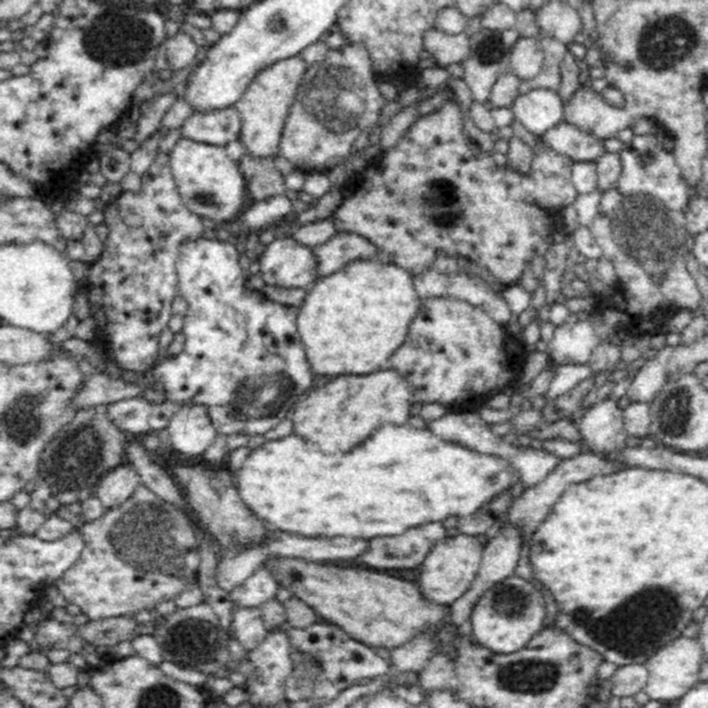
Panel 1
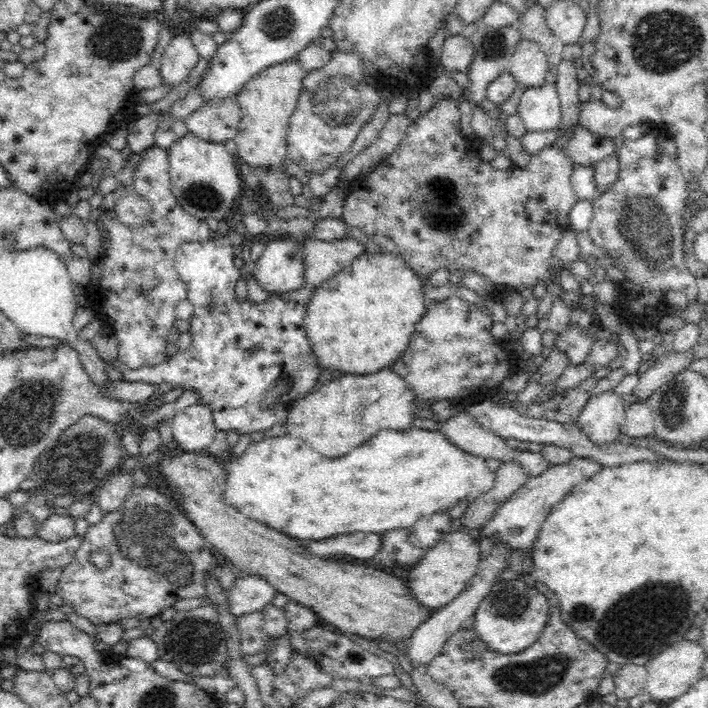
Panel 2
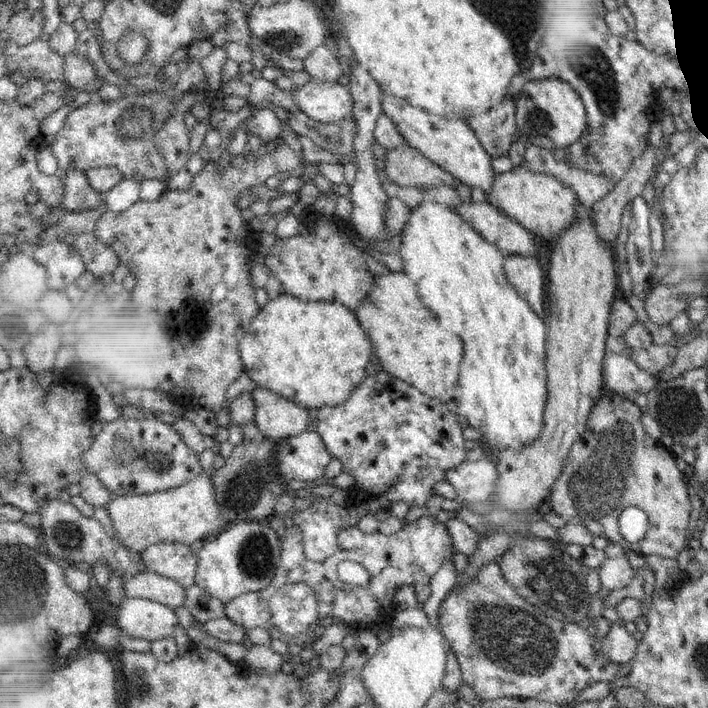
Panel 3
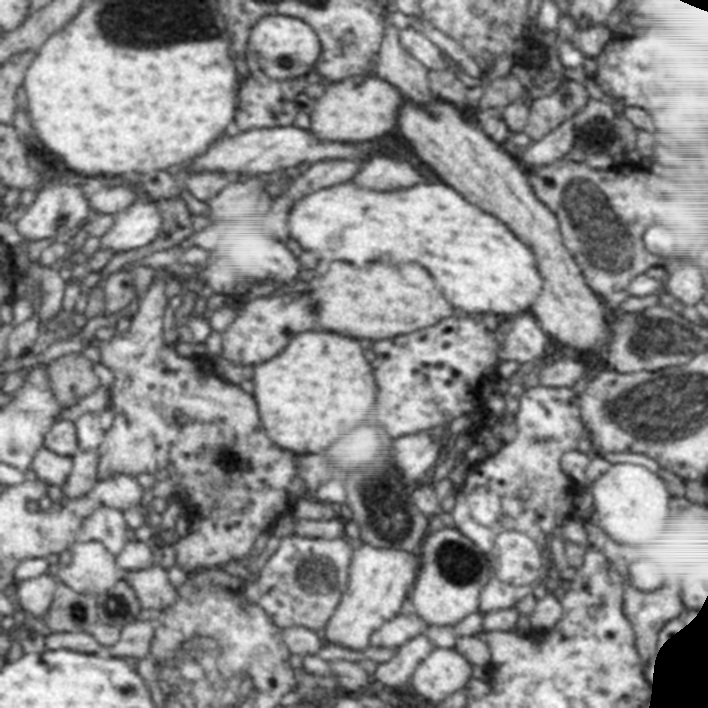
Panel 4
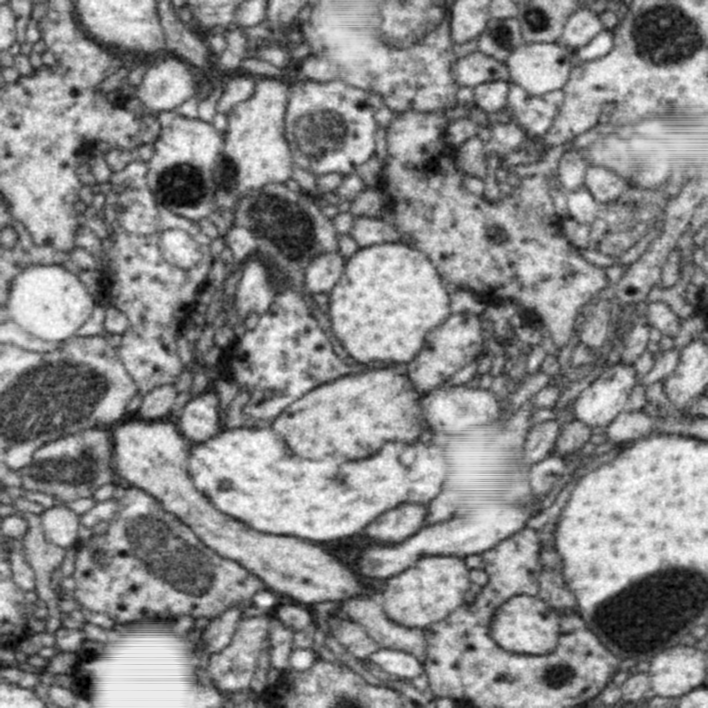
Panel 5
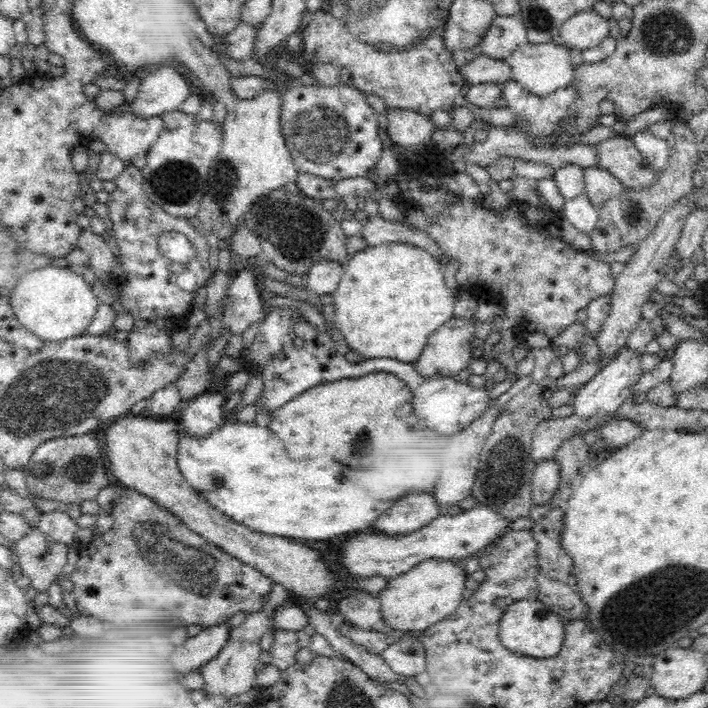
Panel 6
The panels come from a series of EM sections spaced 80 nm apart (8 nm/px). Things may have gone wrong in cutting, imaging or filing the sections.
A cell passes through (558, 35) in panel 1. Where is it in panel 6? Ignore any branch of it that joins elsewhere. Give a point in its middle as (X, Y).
(588, 30)

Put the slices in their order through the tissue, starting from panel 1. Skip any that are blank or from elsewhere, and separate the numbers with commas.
1, 2, 3, 4, 5, 6

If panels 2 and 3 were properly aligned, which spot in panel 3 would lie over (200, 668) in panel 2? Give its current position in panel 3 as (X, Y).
(702, 393)

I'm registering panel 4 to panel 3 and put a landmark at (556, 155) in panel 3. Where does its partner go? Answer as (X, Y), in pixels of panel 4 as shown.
(322, 72)

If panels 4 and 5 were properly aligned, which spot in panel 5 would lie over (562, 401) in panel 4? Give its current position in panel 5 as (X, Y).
(142, 376)

